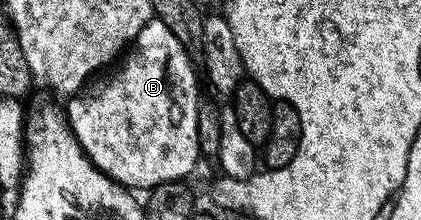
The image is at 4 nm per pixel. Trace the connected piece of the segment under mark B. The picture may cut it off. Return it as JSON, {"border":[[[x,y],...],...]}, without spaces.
{"border":[[[154,18],[147,22],[147,26],[143,26],[143,30],[139,30],[133,39],[131,51],[120,61],[121,69],[109,81],[98,79],[93,82],[98,84],[90,83],[68,97],[67,123],[74,138],[94,166],[103,170],[103,174],[107,174],[117,184],[123,184],[130,190],[152,190],[172,180],[184,181],[185,175],[196,166],[197,160],[202,159],[196,130],[199,103],[197,76],[193,73],[192,63],[194,61],[179,38],[175,38],[175,34],[171,34],[171,30],[167,30],[161,20]]]}

